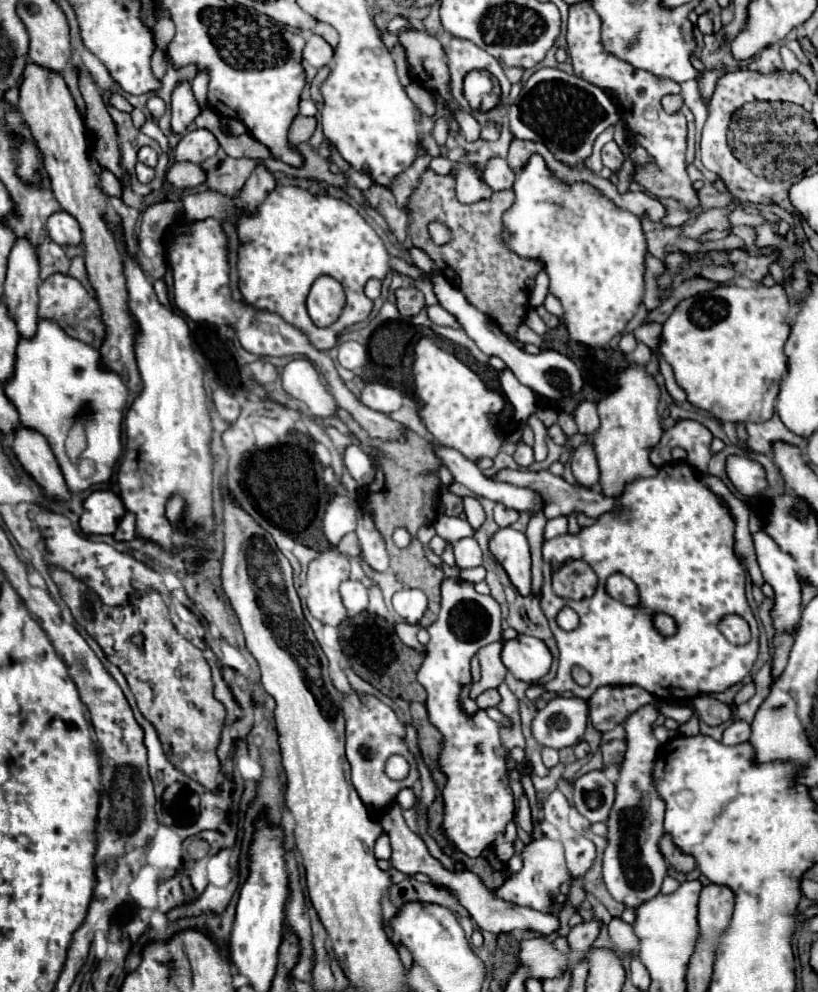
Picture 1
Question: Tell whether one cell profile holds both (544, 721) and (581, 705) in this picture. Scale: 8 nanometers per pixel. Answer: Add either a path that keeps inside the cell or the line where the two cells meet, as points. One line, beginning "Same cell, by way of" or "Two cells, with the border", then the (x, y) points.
Same cell, by way of (550, 708)

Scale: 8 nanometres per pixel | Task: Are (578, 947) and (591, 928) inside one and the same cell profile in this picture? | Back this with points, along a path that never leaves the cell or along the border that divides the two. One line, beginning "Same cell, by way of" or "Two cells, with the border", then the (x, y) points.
Same cell, by way of (585, 943)

